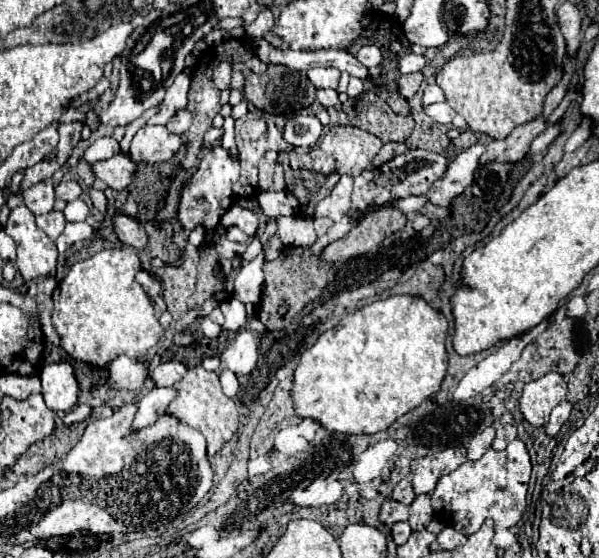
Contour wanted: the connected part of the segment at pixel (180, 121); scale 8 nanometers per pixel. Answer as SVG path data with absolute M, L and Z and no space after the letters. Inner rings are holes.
M181 109L181 111L177 111L177 113L171 117L171 121L167 123L167 129L169 129L171 133L183 135L183 133L191 127L191 119L193 119L193 115L191 115L187 109Z

